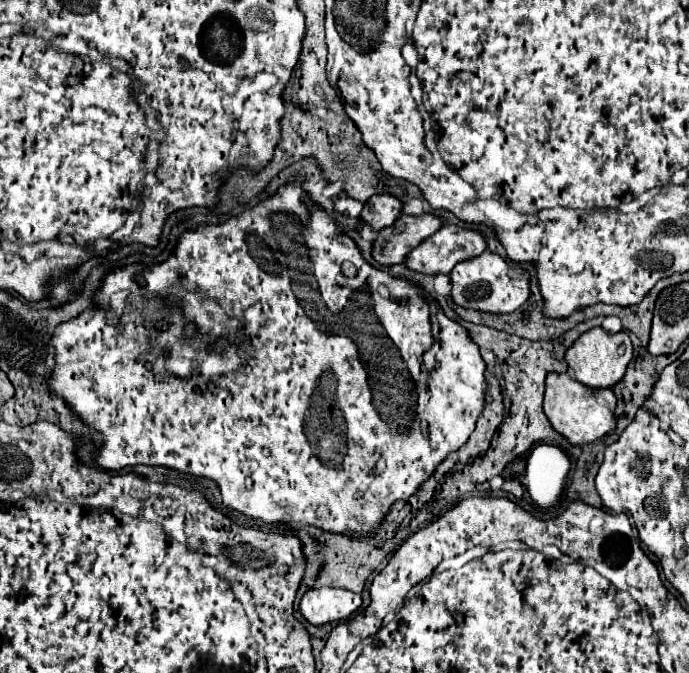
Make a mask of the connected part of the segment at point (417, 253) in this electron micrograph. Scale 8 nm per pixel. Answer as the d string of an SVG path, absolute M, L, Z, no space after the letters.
M446 224L412 250L412 254L406 256L406 264L426 274L450 272L458 262L476 258L484 250L486 236L480 230Z

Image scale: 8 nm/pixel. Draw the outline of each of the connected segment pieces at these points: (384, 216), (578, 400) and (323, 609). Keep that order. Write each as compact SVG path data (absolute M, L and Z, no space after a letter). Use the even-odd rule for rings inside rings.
M376 194L364 204L360 218L364 224L370 224L372 228L382 230L386 226L392 226L392 222L396 222L396 218L402 214L402 208L404 208L404 204L396 196Z
M550 372L546 376L546 394L544 394L544 412L562 436L566 436L572 444L588 444L606 432L614 430L614 406L616 396L612 388L588 388L574 380L570 374Z
M310 588L300 600L300 612L310 624L322 626L348 618L360 604L360 594L352 594L344 588Z

